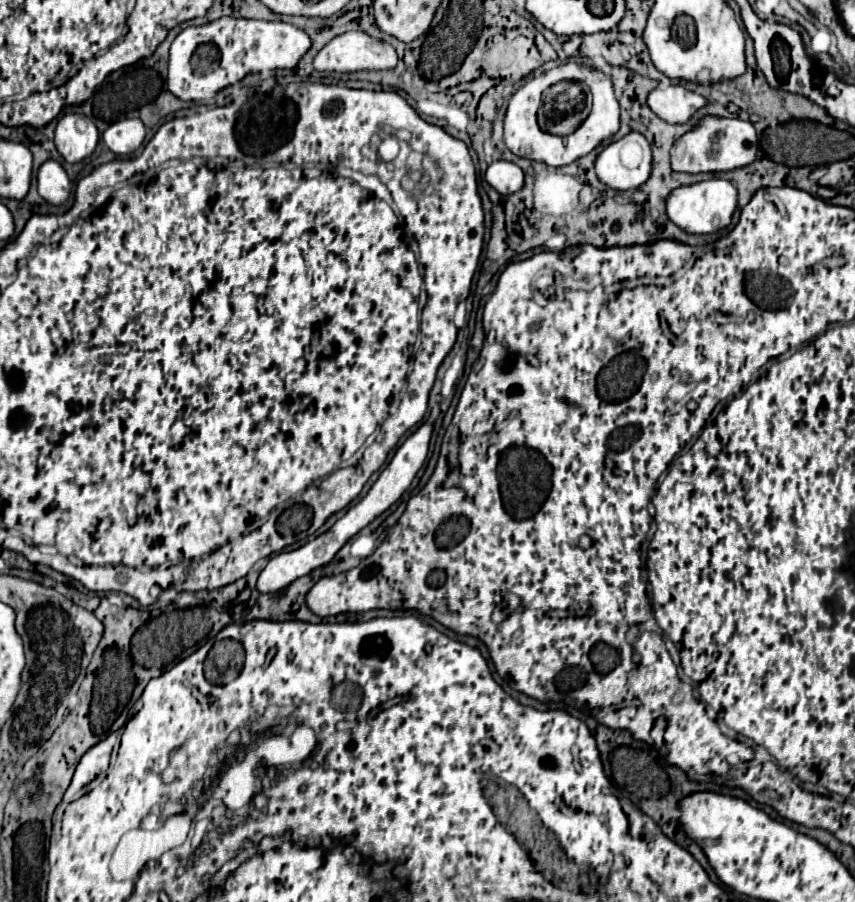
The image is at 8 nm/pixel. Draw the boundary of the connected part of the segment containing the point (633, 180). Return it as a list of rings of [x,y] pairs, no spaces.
[[[630,132],[618,142],[608,144],[596,158],[596,174],[602,184],[614,190],[636,190],[652,172],[652,150],[648,140]]]

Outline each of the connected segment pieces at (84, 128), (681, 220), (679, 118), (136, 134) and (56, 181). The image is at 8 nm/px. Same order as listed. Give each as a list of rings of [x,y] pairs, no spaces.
[[[66,114],[58,120],[54,144],[56,144],[56,150],[60,152],[60,156],[68,164],[76,164],[94,152],[98,138],[100,138],[100,134],[94,126],[92,117]]]
[[[712,178],[696,182],[692,186],[680,186],[670,192],[666,200],[668,218],[688,234],[714,234],[722,228],[728,228],[738,206],[738,190],[732,182]]]
[[[668,86],[656,88],[648,96],[648,106],[656,116],[666,120],[668,124],[686,124],[696,110],[706,106],[706,98],[686,90],[684,86]]]
[[[126,118],[126,120],[114,122],[102,134],[102,140],[118,156],[132,154],[144,142],[144,124],[138,118]]]
[[[48,160],[40,166],[38,170],[38,192],[40,196],[52,204],[52,206],[62,206],[66,204],[70,196],[70,178],[64,172],[62,164]]]

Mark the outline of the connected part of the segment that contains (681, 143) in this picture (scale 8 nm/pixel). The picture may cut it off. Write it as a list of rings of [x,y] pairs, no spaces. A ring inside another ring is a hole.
[[[706,116],[700,124],[684,134],[672,146],[672,170],[688,172],[688,174],[708,174],[708,172],[728,172],[742,166],[748,166],[756,160],[758,154],[758,136],[752,122],[744,122],[738,118],[714,118]]]

